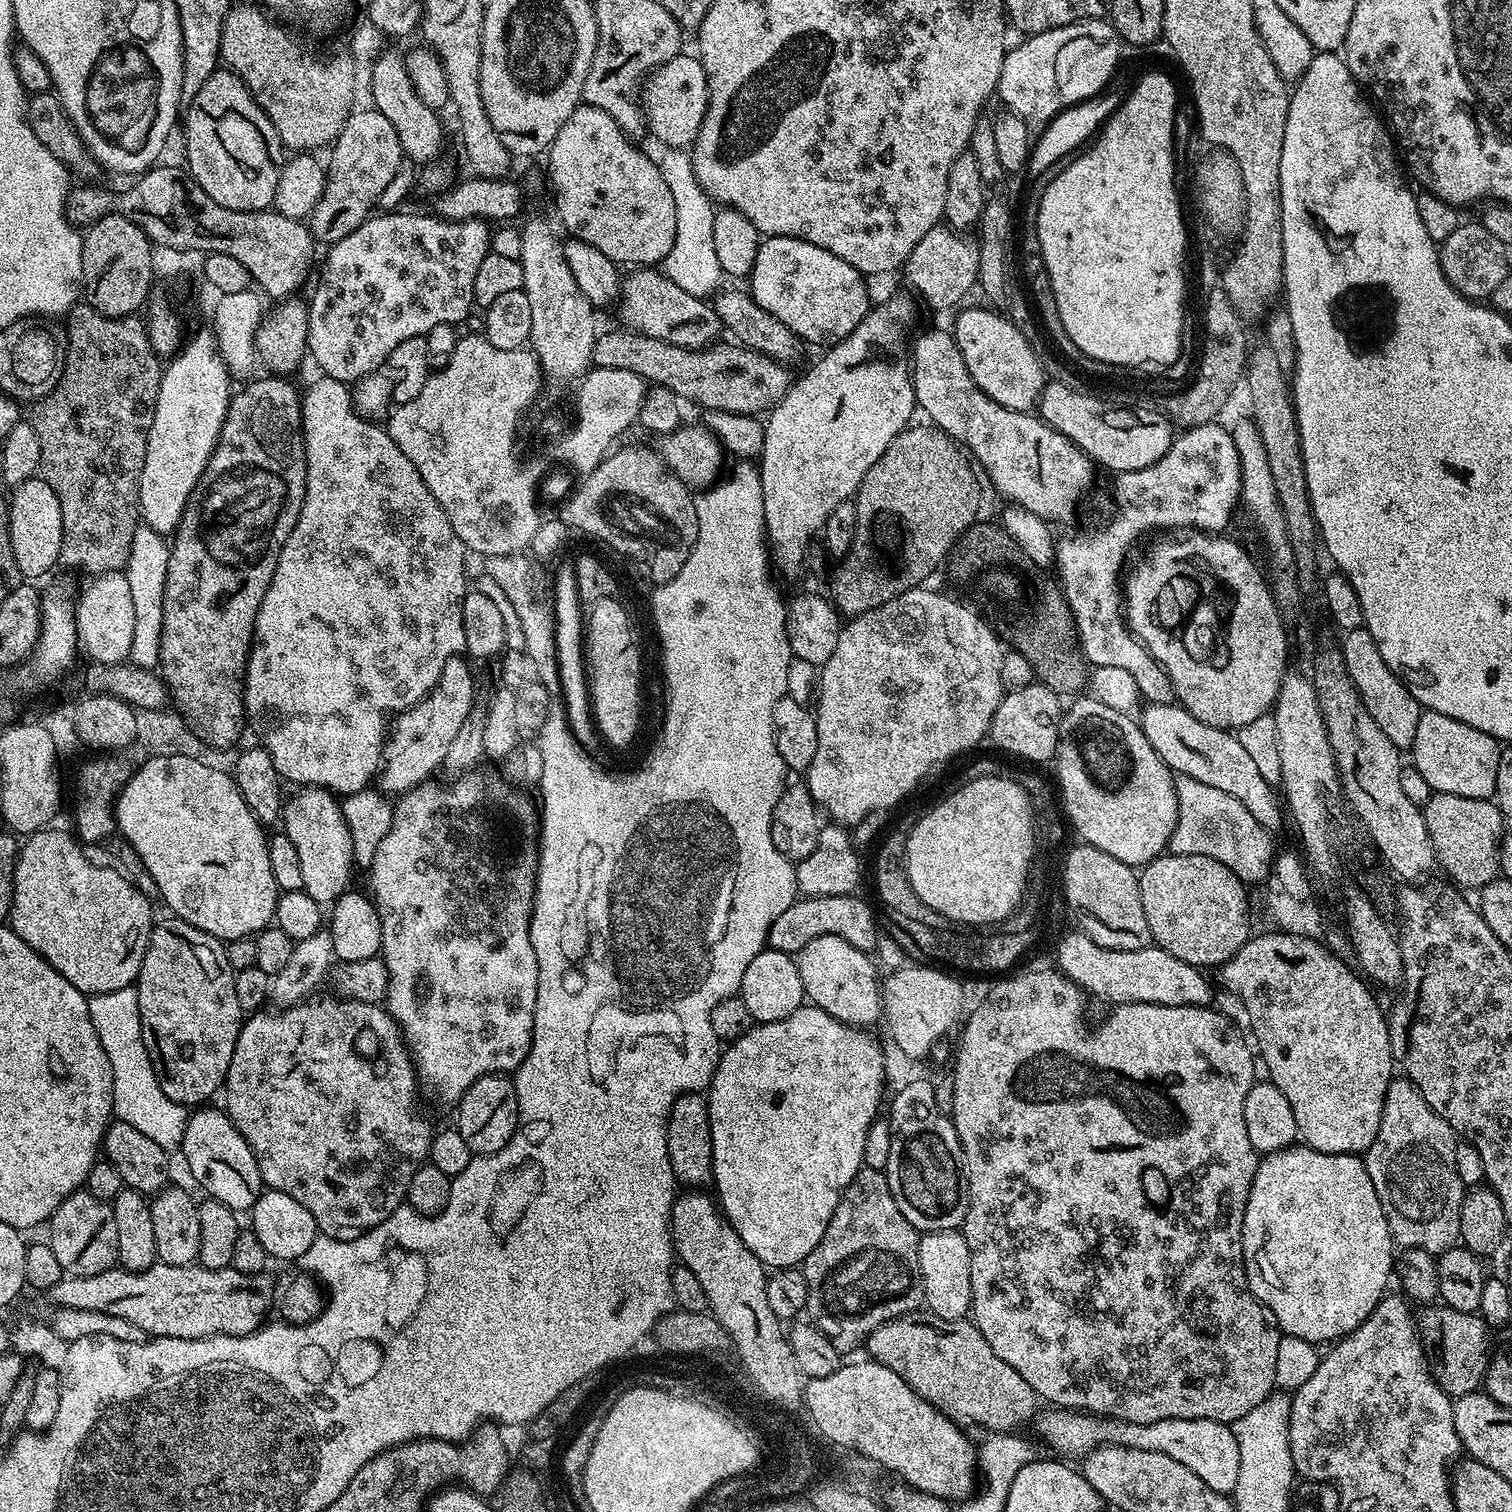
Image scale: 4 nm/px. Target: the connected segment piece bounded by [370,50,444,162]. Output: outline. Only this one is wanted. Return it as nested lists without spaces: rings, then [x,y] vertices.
[[[384,50],[380,56],[373,62],[373,74],[371,75],[370,87],[373,91],[373,109],[381,112],[386,116],[387,121],[394,126],[397,131],[397,136],[400,139],[403,148],[403,155],[409,161],[417,162],[416,160],[428,160],[424,162],[432,162],[436,156],[436,151],[440,148],[440,139],[444,136],[444,128],[440,125],[438,112],[426,106],[422,98],[415,92],[415,88],[411,82],[410,74],[407,73],[405,57],[403,55]]]

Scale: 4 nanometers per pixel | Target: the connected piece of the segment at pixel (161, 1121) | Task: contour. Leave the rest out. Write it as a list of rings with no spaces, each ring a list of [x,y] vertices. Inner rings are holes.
[[[135,987],[88,996],[88,1013],[94,1022],[98,1042],[102,1042],[106,1058],[110,1058],[110,1070],[114,1074],[112,1111],[115,1119],[134,1126],[138,1134],[146,1134],[150,1142],[158,1142],[158,1146],[162,1146],[162,1150],[169,1154],[179,1153],[190,1112],[185,1105],[162,1094],[162,1086],[154,1074],[150,1054],[142,1042],[142,1022],[138,1014],[138,994]]]

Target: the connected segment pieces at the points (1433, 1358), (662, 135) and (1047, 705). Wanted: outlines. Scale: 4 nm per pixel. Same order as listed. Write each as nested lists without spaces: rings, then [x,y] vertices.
[[[1424,1306],[1416,1316],[1420,1342],[1432,1376],[1450,1397],[1465,1396],[1483,1385],[1488,1369],[1488,1335],[1490,1329],[1475,1312],[1463,1312],[1447,1306]]]
[[[681,54],[670,58],[662,67],[655,69],[642,85],[642,108],[647,131],[649,133],[652,131],[664,143],[662,145],[669,149],[683,149],[685,146],[691,145],[702,126],[702,118],[706,114],[707,105],[708,75],[704,72],[703,64],[695,55]]]
[[[1033,682],[1025,688],[1005,691],[1003,698],[1000,699],[998,710],[994,710],[990,740],[1012,756],[1021,756],[1024,760],[1051,761],[1060,744],[1061,715],[1061,697],[1045,684]]]

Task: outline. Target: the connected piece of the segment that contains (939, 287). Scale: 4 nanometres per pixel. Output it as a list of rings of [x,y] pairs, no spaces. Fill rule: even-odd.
[[[944,222],[935,224],[933,228],[926,230],[922,242],[918,242],[914,250],[910,250],[910,258],[906,258],[906,262],[902,265],[905,282],[913,288],[911,291],[921,301],[924,299],[932,307],[933,313],[955,309],[964,302],[962,301],[964,295],[972,287],[973,289],[977,287],[979,254],[977,249],[973,245],[971,248],[962,237],[964,236],[959,231]]]

